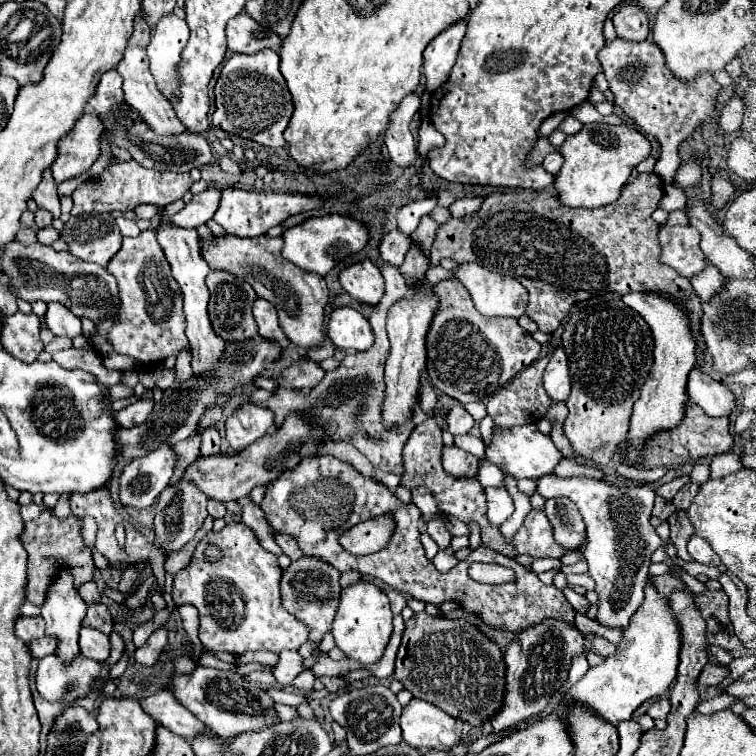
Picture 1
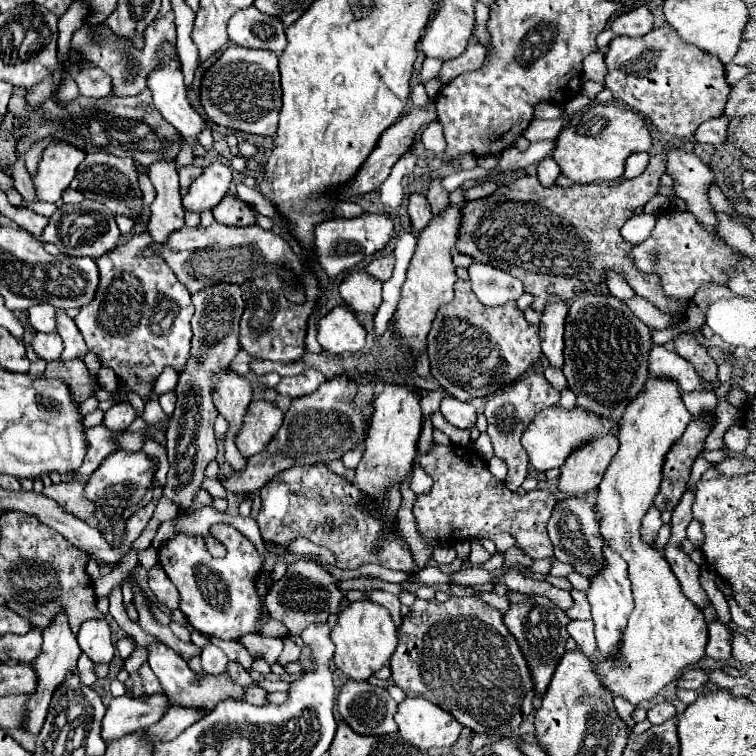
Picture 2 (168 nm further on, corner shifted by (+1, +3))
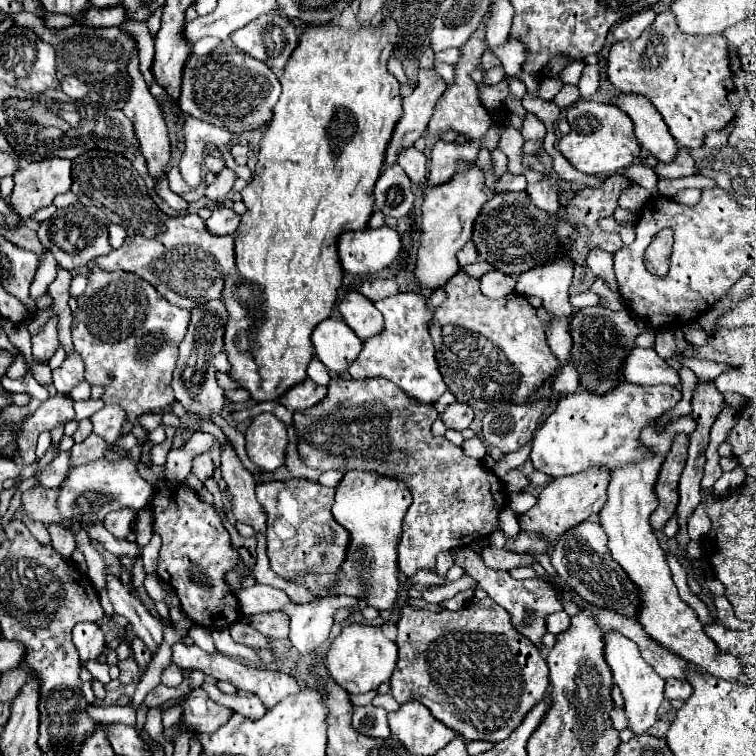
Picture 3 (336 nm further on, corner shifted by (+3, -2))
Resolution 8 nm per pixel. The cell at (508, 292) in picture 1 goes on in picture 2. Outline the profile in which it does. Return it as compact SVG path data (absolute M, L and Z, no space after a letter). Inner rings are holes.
M474 262L468 268L468 272L470 272L474 294L478 296L482 304L490 308L502 306L508 302L516 302L524 294L524 284L518 278L498 268L492 268L488 264Z

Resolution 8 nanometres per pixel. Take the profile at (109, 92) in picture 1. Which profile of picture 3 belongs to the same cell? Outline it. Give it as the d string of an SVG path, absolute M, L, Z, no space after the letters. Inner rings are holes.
M64 77L60 79L60 89L72 97L72 99L80 99L80 97L86 97L88 93L88 87L84 85L84 81L80 81L78 77Z

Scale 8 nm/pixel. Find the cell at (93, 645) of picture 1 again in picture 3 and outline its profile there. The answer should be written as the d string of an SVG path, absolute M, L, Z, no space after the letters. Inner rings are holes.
M78 623L72 629L72 641L80 653L80 659L96 661L104 649L104 633L96 623Z

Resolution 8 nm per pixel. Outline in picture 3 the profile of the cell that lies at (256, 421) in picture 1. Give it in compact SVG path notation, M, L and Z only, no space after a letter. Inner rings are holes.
M272 413L258 415L246 431L246 453L264 471L274 471L284 465L286 445L286 427Z

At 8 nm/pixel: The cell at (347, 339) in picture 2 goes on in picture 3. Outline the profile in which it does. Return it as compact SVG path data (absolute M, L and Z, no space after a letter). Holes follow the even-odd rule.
M334 317L322 321L314 329L312 343L316 357L328 371L334 373L344 373L362 349L362 341L356 337L356 333L342 319Z

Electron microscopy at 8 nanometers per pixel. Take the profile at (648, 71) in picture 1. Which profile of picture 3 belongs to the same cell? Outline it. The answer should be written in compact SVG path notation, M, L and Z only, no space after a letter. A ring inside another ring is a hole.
M672 11L656 15L654 23L636 39L636 41L618 41L610 49L608 57L608 79L620 93L640 93L652 101L658 113L664 117L672 137L680 147L700 149L708 131L720 131L736 117L730 107L730 87L732 71L728 63L728 41L724 35L688 35L678 29L676 17Z

